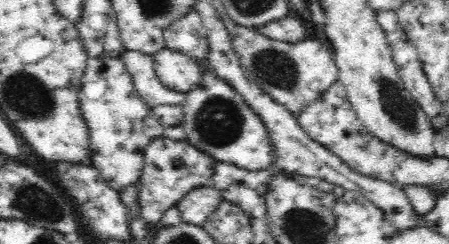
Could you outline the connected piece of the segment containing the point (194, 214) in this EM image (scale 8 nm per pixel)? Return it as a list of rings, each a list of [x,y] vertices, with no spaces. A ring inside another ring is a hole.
[[[200,186],[190,190],[176,204],[185,223],[202,227],[209,215],[213,215],[223,200],[220,192],[213,186]]]

